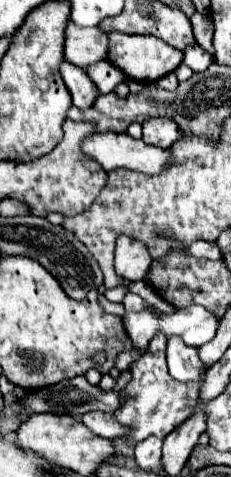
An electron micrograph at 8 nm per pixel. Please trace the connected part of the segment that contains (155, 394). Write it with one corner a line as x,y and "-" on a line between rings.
161,332
153,336
149,350
139,360
135,360
129,370
133,378
123,390
127,400
123,408
115,412
115,418
121,424
129,426
129,440
133,444
141,442
147,436
171,434
177,426
181,426
193,414
193,410
201,402
199,398
201,384
179,384
177,380
173,380
173,376
169,376
167,362
165,362
165,336
161,336

